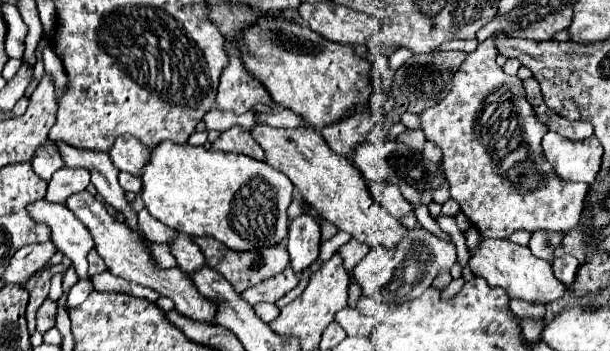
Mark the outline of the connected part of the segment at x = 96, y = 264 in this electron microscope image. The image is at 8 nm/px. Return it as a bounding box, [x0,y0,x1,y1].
[87,249,107,277]

